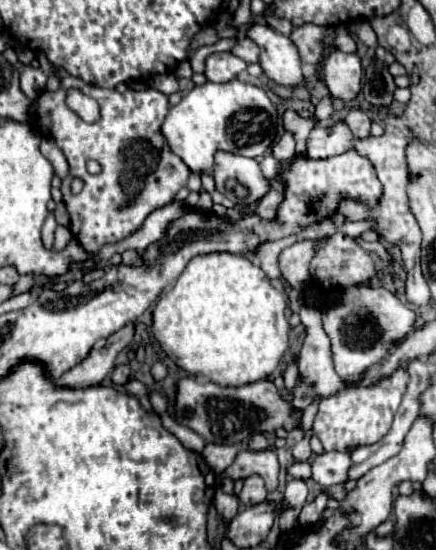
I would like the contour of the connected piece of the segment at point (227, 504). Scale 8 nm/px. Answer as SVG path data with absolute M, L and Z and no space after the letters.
M216 490L214 508L216 508L216 512L218 512L224 520L230 522L230 520L236 516L236 512L238 512L238 500L236 500L236 496L230 496L230 494L222 492L222 490Z

